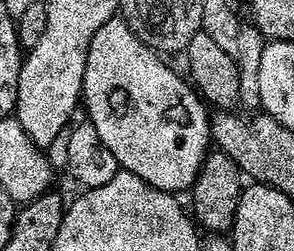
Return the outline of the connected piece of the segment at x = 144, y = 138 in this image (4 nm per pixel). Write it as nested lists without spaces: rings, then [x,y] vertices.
[[[113,17],[94,33],[90,41],[90,49],[86,53],[86,69],[84,70],[84,90],[82,92],[83,110],[88,110],[87,122],[98,129],[98,137],[102,137],[102,145],[114,153],[117,164],[127,174],[142,177],[158,191],[169,193],[187,192],[196,179],[204,157],[210,150],[212,124],[210,111],[195,87],[187,78],[182,77],[172,67],[163,63],[161,56],[147,47],[123,19]]]

